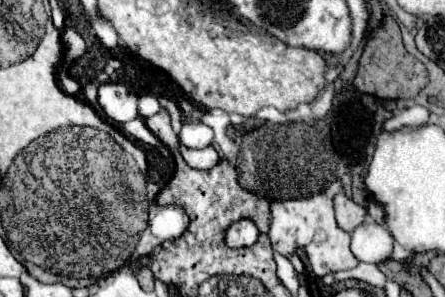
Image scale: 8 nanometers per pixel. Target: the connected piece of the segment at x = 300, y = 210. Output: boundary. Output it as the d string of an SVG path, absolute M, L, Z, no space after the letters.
M315 194L305 200L285 200L271 202L271 228L269 228L271 246L281 256L289 256L299 248L305 250L313 272L323 278L325 274L335 274L339 270L349 270L359 264L359 260L351 254L349 242L351 236L345 230L339 230L333 212L333 200L325 194Z

